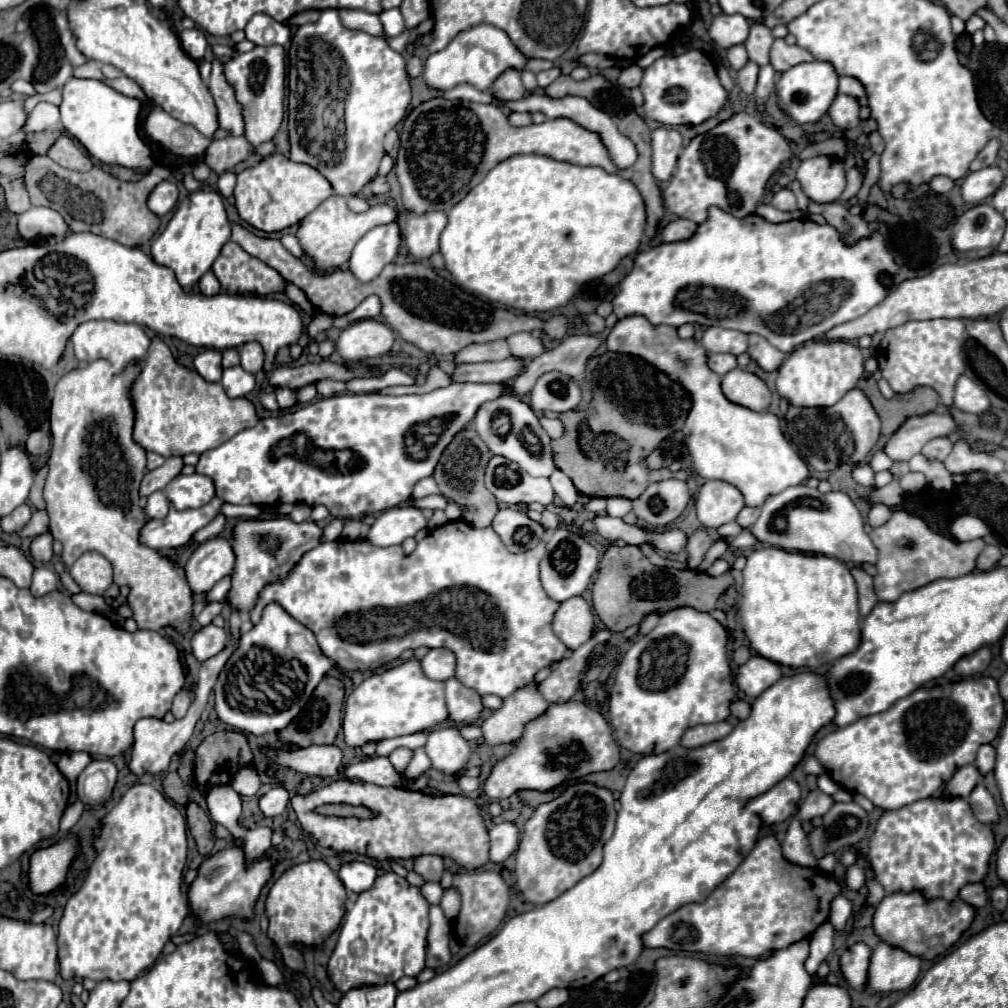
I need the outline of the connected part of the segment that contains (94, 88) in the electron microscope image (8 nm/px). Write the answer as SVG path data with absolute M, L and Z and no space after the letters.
M71 76L63 86L63 102L59 108L67 134L77 138L93 158L139 170L149 170L153 166L151 150L137 132L137 118L141 110L139 100L113 90L101 80Z

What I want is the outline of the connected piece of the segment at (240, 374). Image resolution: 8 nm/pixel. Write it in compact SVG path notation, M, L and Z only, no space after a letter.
M241 366L227 368L227 370L223 370L221 384L223 384L227 396L239 398L239 396L247 396L255 388L255 376L245 372Z

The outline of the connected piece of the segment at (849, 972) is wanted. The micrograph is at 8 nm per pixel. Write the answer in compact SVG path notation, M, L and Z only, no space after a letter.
M853 944L841 956L841 970L847 984L855 990L867 990L869 984L869 956L871 948L867 944Z

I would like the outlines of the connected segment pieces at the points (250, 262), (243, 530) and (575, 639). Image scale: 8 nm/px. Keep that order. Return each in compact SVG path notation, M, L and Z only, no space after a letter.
M227 242L213 264L213 274L223 290L233 294L271 294L283 292L285 280L261 260L249 256L239 244Z
M287 516L269 518L269 520L245 520L233 530L233 548L235 548L235 570L233 570L233 584L227 594L231 606L237 610L251 610L255 606L257 594L269 582L283 580L289 570L301 560L301 556L313 550L319 544L321 528L307 520L295 524Z
M573 596L561 602L553 618L553 632L559 640L575 650L591 638L593 632L593 610L581 596Z

